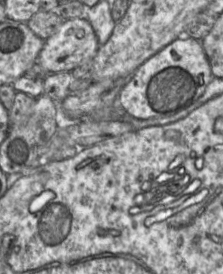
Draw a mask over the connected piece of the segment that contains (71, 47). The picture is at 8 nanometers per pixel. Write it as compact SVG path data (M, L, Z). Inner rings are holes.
M83 18L64 20L40 51L37 64L49 74L71 72L83 64L91 64L99 48L95 32Z

